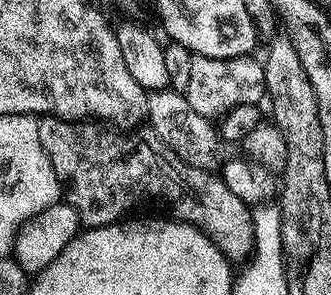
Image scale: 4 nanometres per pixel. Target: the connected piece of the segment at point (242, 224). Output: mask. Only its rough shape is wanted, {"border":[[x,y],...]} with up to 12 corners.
{"border":[[38,118],[64,202],[86,228],[158,199],[230,264],[249,204],[152,130]]}

